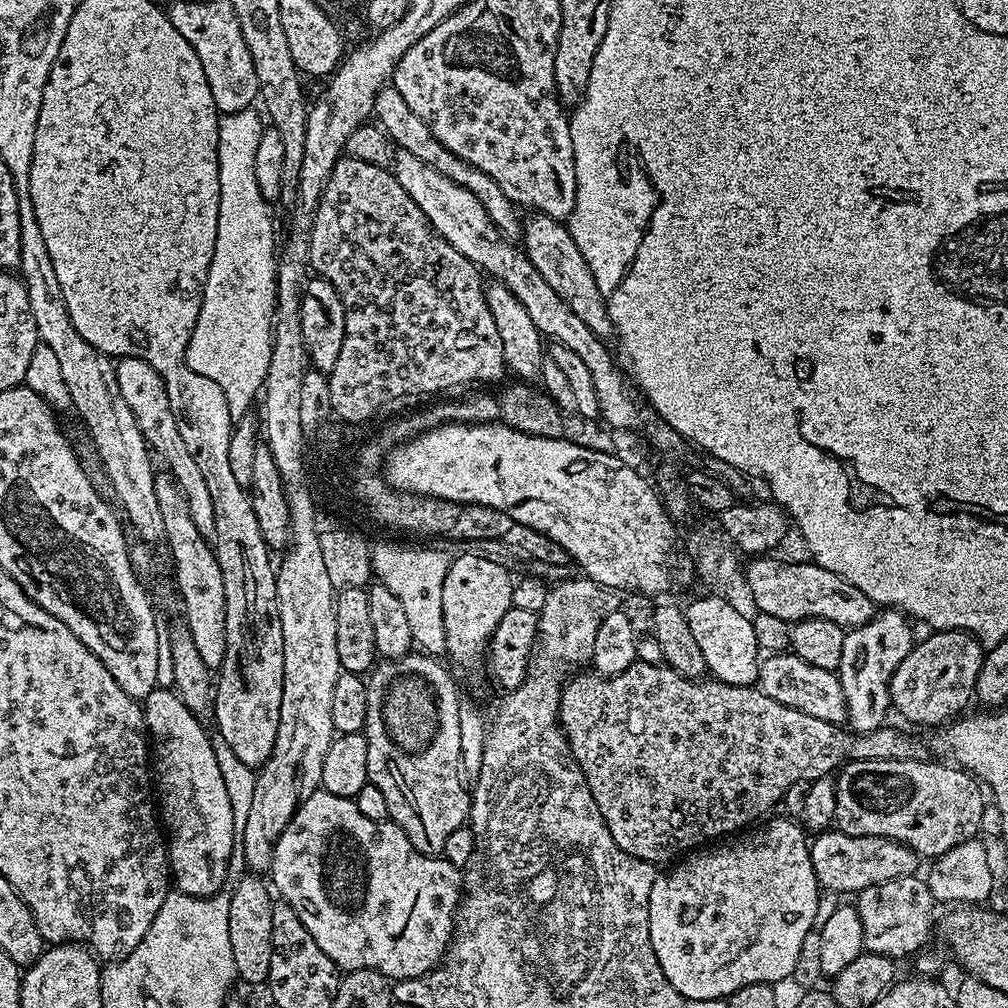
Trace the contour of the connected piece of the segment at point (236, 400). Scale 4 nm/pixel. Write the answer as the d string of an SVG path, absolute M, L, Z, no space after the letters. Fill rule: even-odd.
M247 108L241 112L226 112L220 116L218 126L218 234L212 241L214 258L204 287L204 301L198 314L198 322L192 331L184 362L188 369L218 386L226 411L233 422L249 415L252 399L257 399L263 389L264 379L270 366L274 309L276 307L276 270L278 244L272 229L272 212L262 190L258 190L258 174L254 160L258 158L258 142L266 124L259 111Z

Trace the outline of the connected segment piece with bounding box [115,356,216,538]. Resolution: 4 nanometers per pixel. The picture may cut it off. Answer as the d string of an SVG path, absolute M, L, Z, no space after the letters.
M121 356L115 361L115 365L118 390L122 390L122 398L126 398L126 406L134 410L138 430L142 430L149 449L159 459L161 456L168 463L167 471L174 477L180 492L186 498L186 506L190 506L190 518L194 518L194 526L198 526L203 536L215 537L214 502L210 499L206 477L202 474L202 470L198 470L186 442L182 442L180 422L176 419L174 405L168 396L164 377L158 374L158 370L154 370L154 366L150 366L150 362L142 362L142 358Z

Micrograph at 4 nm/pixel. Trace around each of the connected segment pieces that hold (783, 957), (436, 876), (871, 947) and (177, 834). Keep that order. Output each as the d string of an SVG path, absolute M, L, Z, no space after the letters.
M771 820L745 831L739 838L729 839L724 842L729 842L729 844L724 844L721 848L709 847L707 850L693 851L691 854L685 855L679 862L673 863L669 867L673 867L669 872L661 871L656 877L654 886L650 890L650 902L648 903L650 942L654 946L654 954L658 958L658 962L662 966L662 974L666 974L670 986L674 986L674 990L678 990L678 994L683 996L685 1001L694 999L723 1000L733 996L738 990L742 990L742 986L750 986L751 984L776 986L779 985L779 980L787 981L794 970L794 961L798 958L798 950L802 950L802 941L805 940L806 934L814 931L814 914L817 913L822 889L816 881L816 875L812 869L809 837L799 823L796 825L792 820Z
M325 790L312 792L309 796L307 793L301 799L300 805L296 807L296 812L290 818L286 830L282 832L274 846L274 858L270 869L271 876L271 887L275 889L278 896L278 891L280 891L279 899L283 903L289 904L294 910L294 914L298 914L298 918L302 918L302 926L306 926L306 930L310 930L310 938L314 938L314 942L318 942L318 946L322 946L322 950L336 963L337 968L345 973L354 970L378 970L392 982L406 978L418 978L443 961L444 954L448 951L448 946L452 942L456 910L459 908L462 899L461 869L455 868L449 860L422 854L413 846L410 838L406 838L406 834L400 827L392 823L391 820L366 818L366 814L362 814L362 810L358 810L355 799L339 797L338 794L328 793Z
M919 875L894 878L894 882L882 882L878 886L866 886L866 890L855 897L854 906L862 918L866 952L890 956L900 962L903 956L915 957L921 951L919 948L927 942L928 935L934 932L932 911L938 908L938 902L930 894L927 879Z
M155 687L142 701L144 727L154 745L154 772L158 777L158 812L166 829L168 867L174 873L174 888L191 896L212 896L225 887L228 859L238 844L238 812L232 809L232 796L220 769L220 760L212 749L212 740L196 716L172 688Z

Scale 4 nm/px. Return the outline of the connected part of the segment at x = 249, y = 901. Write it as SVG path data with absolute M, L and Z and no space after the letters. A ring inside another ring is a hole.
M245 874L230 888L230 954L234 954L237 977L248 984L263 985L270 974L274 918L273 893L259 875Z

